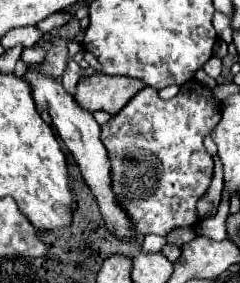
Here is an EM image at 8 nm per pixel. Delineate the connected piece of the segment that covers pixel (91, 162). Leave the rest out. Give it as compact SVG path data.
M30 65L26 69L26 73L22 75L22 79L30 85L36 105L50 113L58 135L66 143L68 151L74 155L74 159L76 159L76 163L78 163L78 167L82 171L82 177L86 179L86 183L92 189L92 193L96 195L100 211L104 215L104 221L106 221L108 229L114 235L118 235L118 237L132 237L134 235L134 227L128 221L126 213L120 207L116 207L116 197L114 197L114 193L110 189L110 163L108 163L106 147L100 141L100 125L94 121L92 115L88 115L84 109L80 109L80 105L76 105L74 97L70 93L66 93L66 89L62 87L62 83L56 77L42 73L42 65Z

